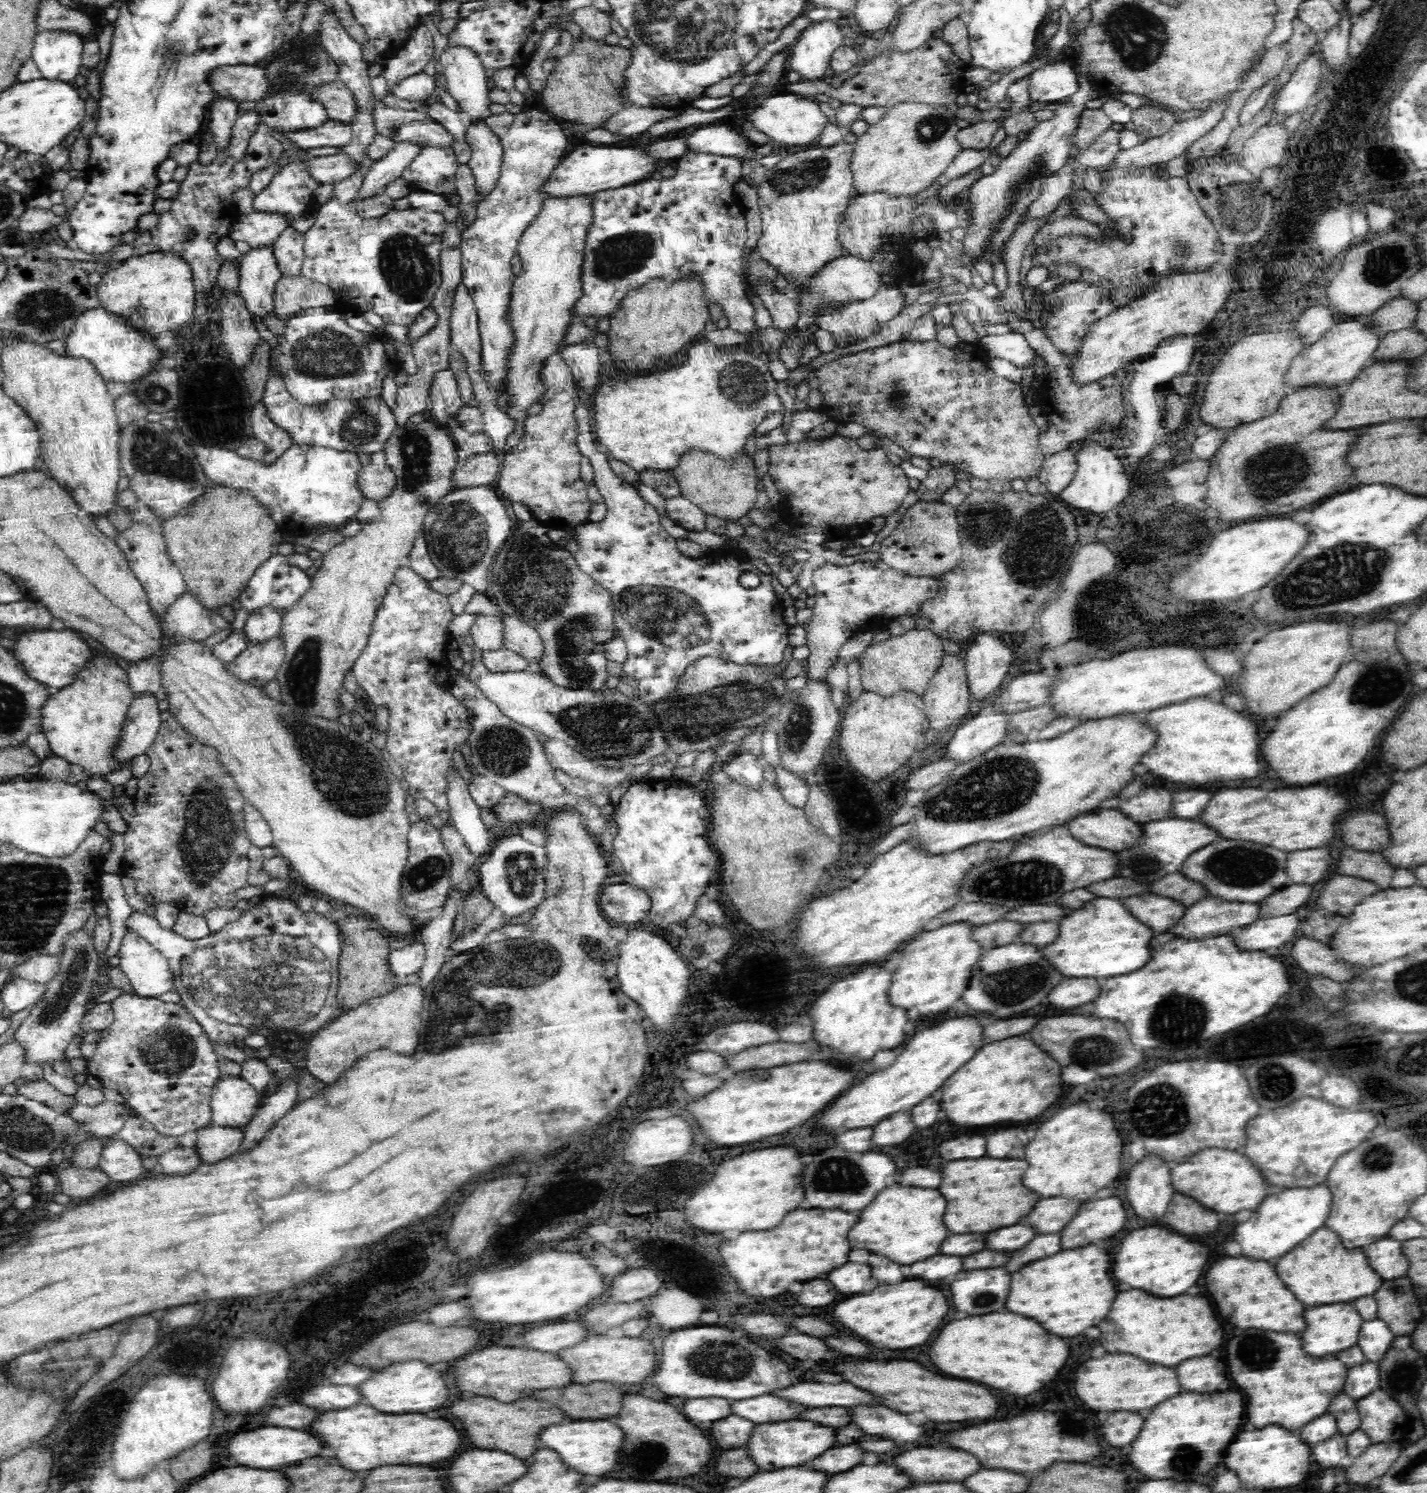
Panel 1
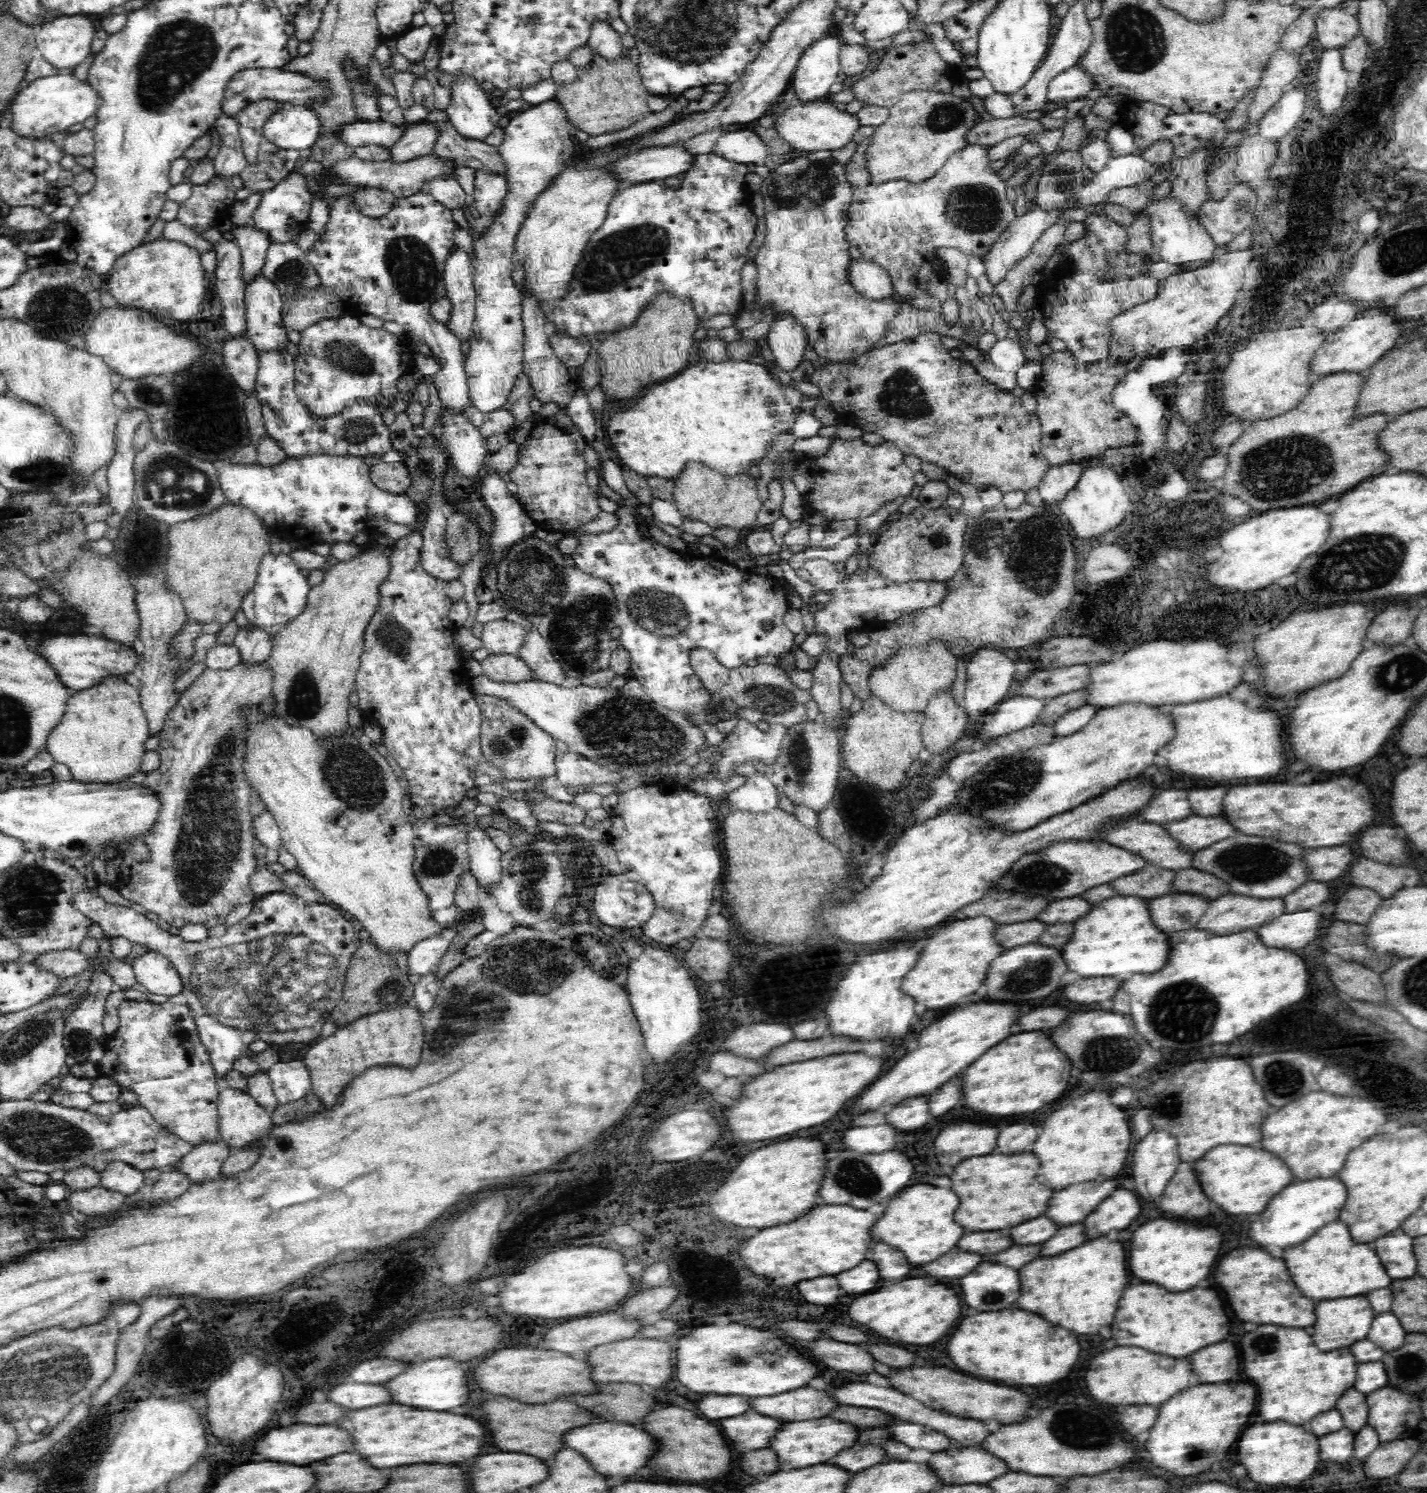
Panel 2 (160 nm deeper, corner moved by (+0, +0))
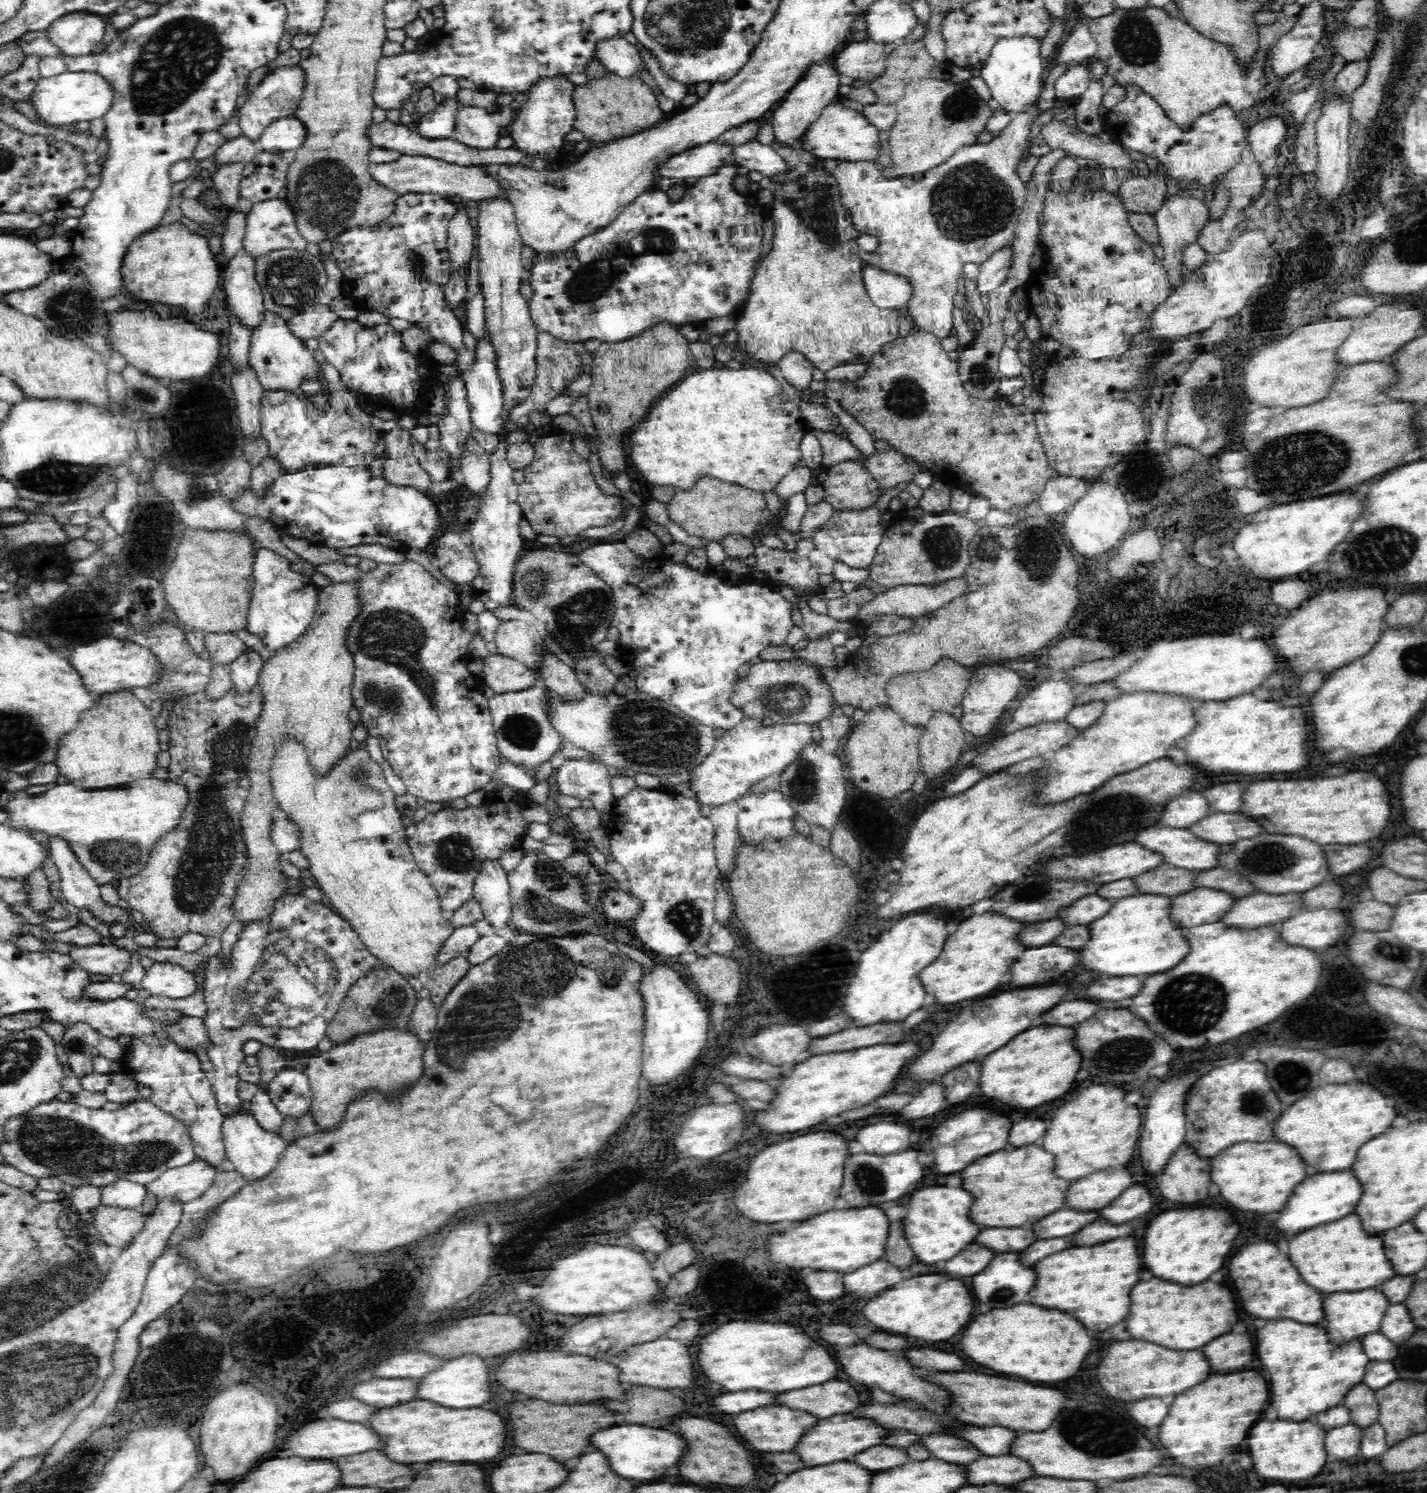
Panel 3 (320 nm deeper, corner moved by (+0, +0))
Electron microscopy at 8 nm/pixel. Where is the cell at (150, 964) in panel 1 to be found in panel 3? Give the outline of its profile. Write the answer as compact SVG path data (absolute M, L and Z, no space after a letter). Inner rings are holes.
M154 961L145 970L140 988L148 990L154 996L165 996L172 1002L177 1002L191 994L196 994L199 985L191 972L181 965L170 961Z

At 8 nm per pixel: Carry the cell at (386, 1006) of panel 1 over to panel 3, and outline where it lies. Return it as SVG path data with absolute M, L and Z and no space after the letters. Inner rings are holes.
M383 1027L358 1033L330 1052L322 1052L309 1058L303 1071L309 1078L312 1091L311 1114L318 1128L331 1128L342 1120L346 1106L366 1089L380 1089L384 1094L410 1084L422 1076L423 1052L425 1045L410 1027Z

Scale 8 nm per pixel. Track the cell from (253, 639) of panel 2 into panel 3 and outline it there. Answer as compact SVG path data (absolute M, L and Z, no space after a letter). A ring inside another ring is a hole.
M252 648L238 656L230 664L230 680L240 691L247 691L257 684L264 661L260 654Z

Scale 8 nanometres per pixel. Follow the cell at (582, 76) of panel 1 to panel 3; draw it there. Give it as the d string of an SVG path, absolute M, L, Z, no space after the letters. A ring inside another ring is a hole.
M610 71L603 78L590 79L571 93L574 99L576 120L574 128L584 133L595 145L642 132L661 123L667 114L660 109L652 88L640 76L621 77Z

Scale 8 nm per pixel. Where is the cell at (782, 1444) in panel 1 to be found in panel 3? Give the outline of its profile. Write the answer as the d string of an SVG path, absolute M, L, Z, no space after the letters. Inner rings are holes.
M842 1414L842 1416L830 1416L828 1420L820 1420L816 1428L812 1428L800 1442L795 1442L798 1446L793 1450L799 1462L805 1467L822 1466L846 1460L846 1456L854 1456L854 1452L862 1452L862 1448L882 1444L886 1436L888 1436L888 1430L878 1426L874 1420L856 1418L852 1414Z

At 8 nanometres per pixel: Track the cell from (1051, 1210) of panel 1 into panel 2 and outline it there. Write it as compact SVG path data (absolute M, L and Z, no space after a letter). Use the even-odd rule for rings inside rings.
M1094 1180L1094 1184L1076 1184L1074 1188L1064 1188L1052 1196L1046 1216L1058 1226L1082 1222L1115 1189L1114 1180Z

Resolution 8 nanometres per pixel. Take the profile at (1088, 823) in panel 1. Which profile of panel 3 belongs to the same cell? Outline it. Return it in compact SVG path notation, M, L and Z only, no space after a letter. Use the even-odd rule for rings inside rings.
M1152 826L1144 828L1136 840L1145 850L1160 852L1163 862L1178 868L1198 872L1218 867L1215 858L1220 845L1199 839L1187 829Z

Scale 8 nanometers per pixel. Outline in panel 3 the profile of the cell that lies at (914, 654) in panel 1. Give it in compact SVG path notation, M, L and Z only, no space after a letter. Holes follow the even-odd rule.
M942 656L929 669L896 673L883 686L887 705L897 712L906 724L924 726L936 709L952 712L961 704L970 682L970 670L948 656Z

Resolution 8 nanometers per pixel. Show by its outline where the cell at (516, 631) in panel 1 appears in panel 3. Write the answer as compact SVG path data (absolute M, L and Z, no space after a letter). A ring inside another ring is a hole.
M550 651L542 656L542 666L537 673L544 678L548 691L557 693L562 699L579 699L587 690L578 679L573 667L560 661Z

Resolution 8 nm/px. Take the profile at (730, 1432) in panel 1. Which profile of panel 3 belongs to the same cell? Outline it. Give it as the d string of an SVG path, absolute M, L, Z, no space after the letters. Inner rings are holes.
M766 1406L766 1408L756 1408L750 1412L738 1414L734 1424L738 1428L738 1436L748 1446L764 1452L790 1452L793 1450L790 1444L795 1444L794 1440L802 1436L802 1428L806 1428L806 1424L814 1424L814 1420L818 1418L806 1412L786 1408L786 1406Z

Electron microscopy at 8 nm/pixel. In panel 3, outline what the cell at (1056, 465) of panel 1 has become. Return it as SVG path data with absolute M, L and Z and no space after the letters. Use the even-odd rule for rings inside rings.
M1054 476L1046 482L1043 490L1039 493L1039 514L1050 519L1058 518L1066 513L1067 508L1072 504L1087 488L1084 477L1073 476Z

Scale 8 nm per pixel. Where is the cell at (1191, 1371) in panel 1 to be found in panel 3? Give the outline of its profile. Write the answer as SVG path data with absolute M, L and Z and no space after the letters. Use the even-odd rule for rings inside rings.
M1228 1332L1206 1344L1204 1354L1216 1372L1236 1372L1254 1360L1254 1338L1250 1332Z

